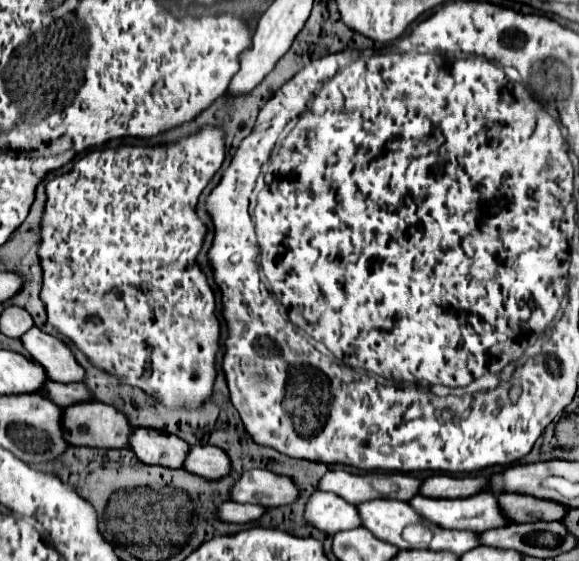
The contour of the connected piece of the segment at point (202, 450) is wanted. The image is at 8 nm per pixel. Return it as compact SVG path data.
M194 445L186 457L184 467L186 471L196 473L208 481L226 477L232 471L228 455L212 445Z

